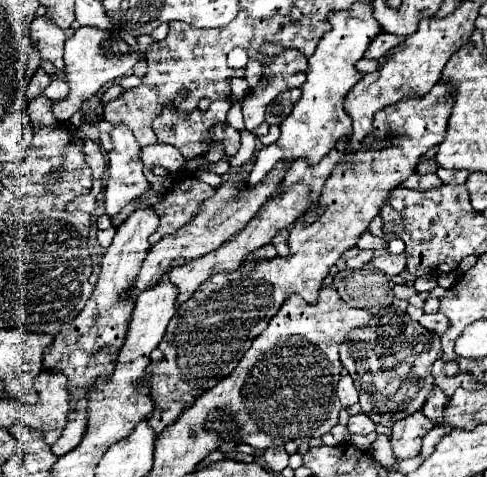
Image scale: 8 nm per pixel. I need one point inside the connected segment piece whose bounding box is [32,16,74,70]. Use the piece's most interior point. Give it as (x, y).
(48, 39)

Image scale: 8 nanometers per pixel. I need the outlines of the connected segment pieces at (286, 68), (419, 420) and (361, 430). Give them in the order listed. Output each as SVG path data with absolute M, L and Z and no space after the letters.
M284 50L280 56L274 56L264 64L264 74L260 84L244 100L244 124L246 130L254 132L258 124L264 122L268 104L278 96L278 92L288 88L300 88L306 80L308 60L296 50Z
M414 412L404 420L398 420L392 426L392 450L400 460L412 458L422 448L422 438L428 430L434 428L434 422L428 420L422 412Z
M360 412L360 414L350 416L350 422L348 422L346 428L348 428L352 434L370 434L370 432L376 430L376 424L370 420L368 414Z

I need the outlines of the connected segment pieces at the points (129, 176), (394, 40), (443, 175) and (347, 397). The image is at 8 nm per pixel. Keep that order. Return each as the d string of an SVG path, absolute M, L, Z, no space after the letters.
M118 122L114 124L114 128L110 130L110 136L112 136L112 144L114 148L108 152L108 180L106 180L106 192L104 192L104 206L106 206L106 212L108 216L114 216L118 214L132 198L140 196L148 186L150 182L146 180L144 172L142 172L142 162L140 162L140 144L136 142L132 130L124 124L124 122Z
M380 32L372 40L372 44L368 46L366 58L382 58L390 48L398 46L402 40L404 40L404 36L394 36L394 34L388 34L388 32Z
M438 168L438 170L436 170L436 174L438 174L438 178L440 178L444 184L464 184L470 172L464 172L464 170L446 170L446 168Z
M348 374L342 376L342 380L336 386L336 392L338 392L338 398L340 398L340 402L342 402L344 408L348 408L348 406L352 406L352 404L358 402L358 390L354 386L354 380Z

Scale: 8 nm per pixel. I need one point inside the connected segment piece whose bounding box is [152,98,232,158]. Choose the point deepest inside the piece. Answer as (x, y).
(189, 134)

